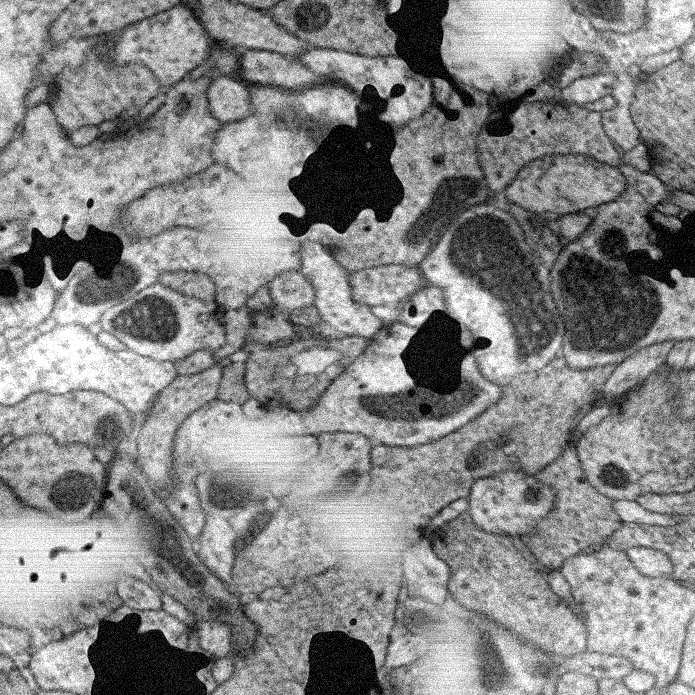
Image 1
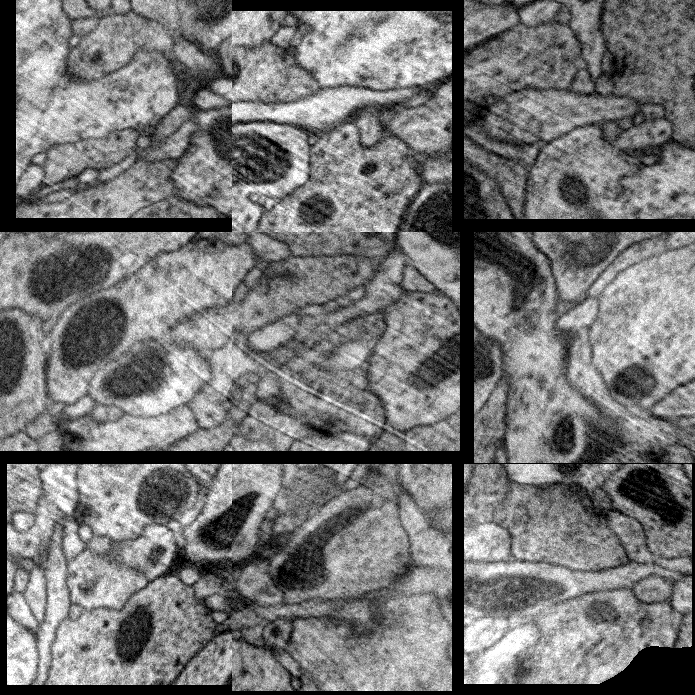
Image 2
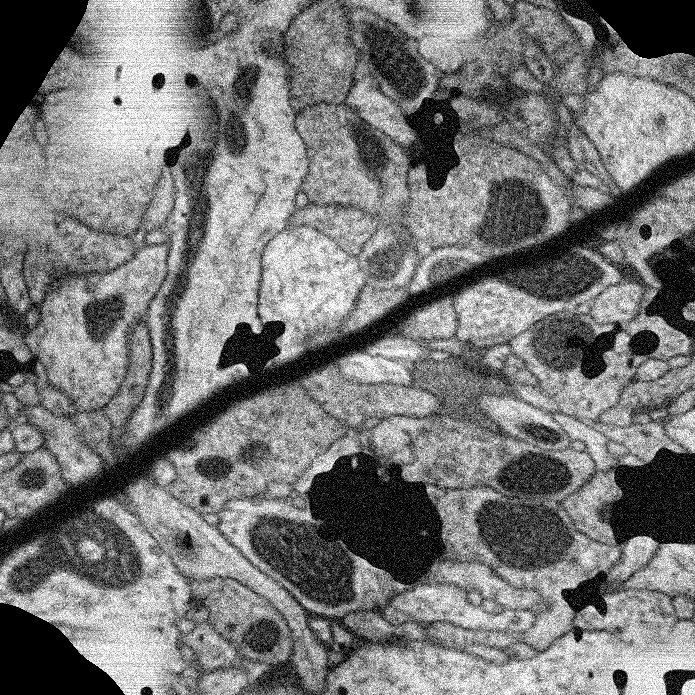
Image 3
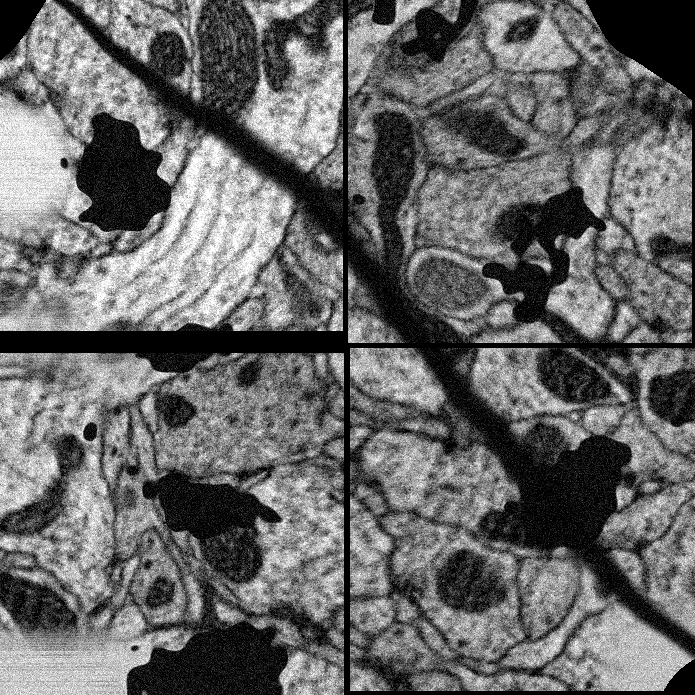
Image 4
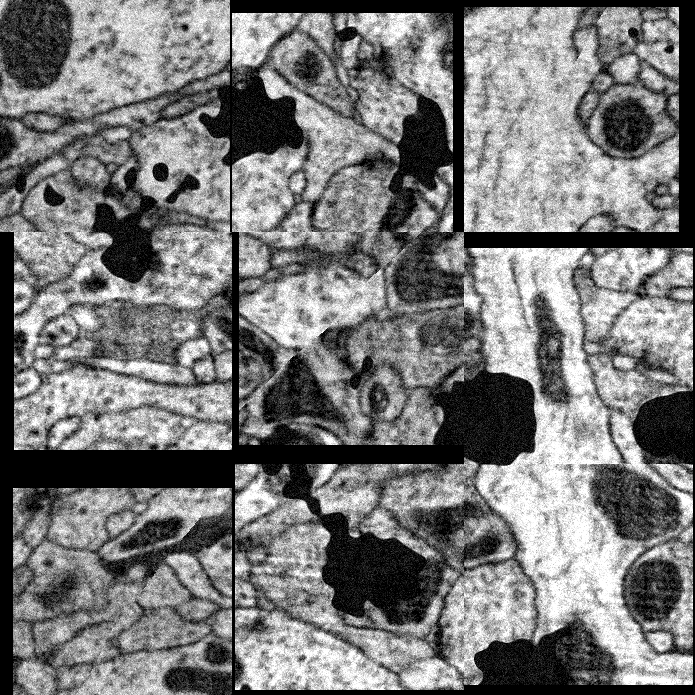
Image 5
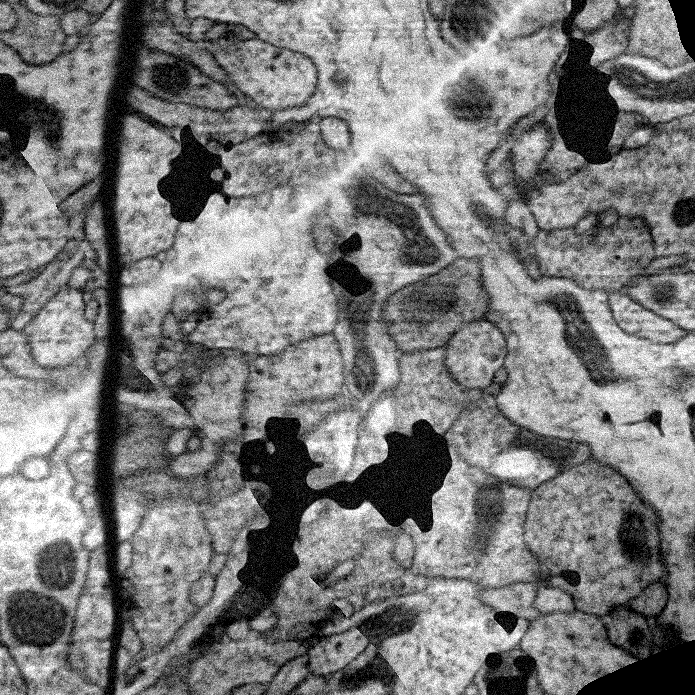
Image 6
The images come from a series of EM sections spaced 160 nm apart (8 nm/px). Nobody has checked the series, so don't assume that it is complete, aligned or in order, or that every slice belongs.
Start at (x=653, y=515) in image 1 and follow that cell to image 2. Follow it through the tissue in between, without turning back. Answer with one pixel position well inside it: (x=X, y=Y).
(x=554, y=440)

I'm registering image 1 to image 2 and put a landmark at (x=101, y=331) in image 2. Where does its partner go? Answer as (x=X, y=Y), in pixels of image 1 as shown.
(x=114, y=283)

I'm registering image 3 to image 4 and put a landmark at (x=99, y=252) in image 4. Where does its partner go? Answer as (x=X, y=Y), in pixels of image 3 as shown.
(x=99, y=407)

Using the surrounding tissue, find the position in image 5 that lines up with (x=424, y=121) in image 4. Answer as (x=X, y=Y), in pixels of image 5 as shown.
(x=438, y=574)

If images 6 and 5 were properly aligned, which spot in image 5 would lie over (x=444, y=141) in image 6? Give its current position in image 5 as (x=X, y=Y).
(x=531, y=218)

